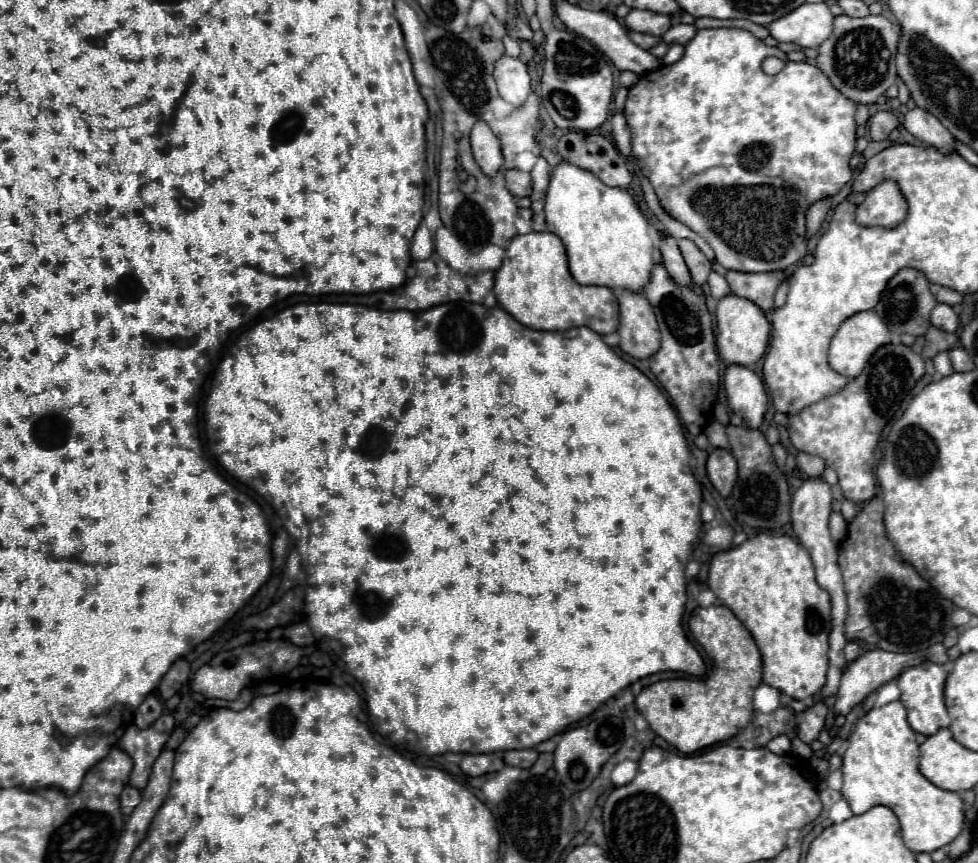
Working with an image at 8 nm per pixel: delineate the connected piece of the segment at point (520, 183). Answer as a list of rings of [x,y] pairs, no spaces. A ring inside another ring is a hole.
[[[509,170],[509,172],[505,174],[505,178],[507,178],[507,188],[509,188],[509,192],[511,192],[513,196],[517,196],[517,198],[527,196],[527,198],[529,198],[529,194],[531,194],[531,190],[533,190],[533,180],[529,178],[529,172]]]

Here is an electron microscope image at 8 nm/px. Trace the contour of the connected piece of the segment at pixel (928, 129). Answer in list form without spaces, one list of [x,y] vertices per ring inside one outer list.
[[[921,108],[909,110],[905,114],[903,126],[923,144],[927,144],[943,154],[955,152],[955,138],[949,134],[949,130],[945,130],[945,126],[941,126],[941,122],[937,118],[933,118],[925,110],[921,110]]]

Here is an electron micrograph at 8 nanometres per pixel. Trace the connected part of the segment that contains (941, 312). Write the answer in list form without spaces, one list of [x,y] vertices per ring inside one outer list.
[[[937,304],[937,306],[933,308],[933,312],[931,312],[931,324],[933,324],[935,328],[941,328],[941,330],[953,334],[953,332],[957,332],[957,328],[959,328],[959,316],[953,312],[951,306],[947,306],[947,304]]]

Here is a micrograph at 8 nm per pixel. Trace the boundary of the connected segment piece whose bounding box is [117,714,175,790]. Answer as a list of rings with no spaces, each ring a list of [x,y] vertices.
[[[163,714],[153,726],[145,730],[139,730],[137,726],[129,726],[127,732],[121,736],[117,746],[125,750],[135,762],[133,772],[131,772],[131,782],[129,782],[133,788],[137,790],[145,788],[153,762],[163,752],[163,746],[173,730],[175,730],[173,716]]]

